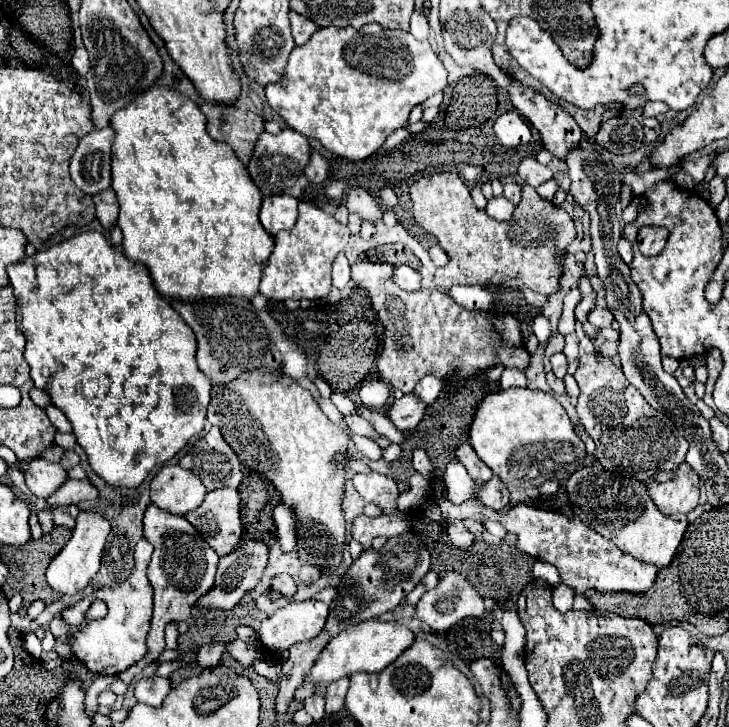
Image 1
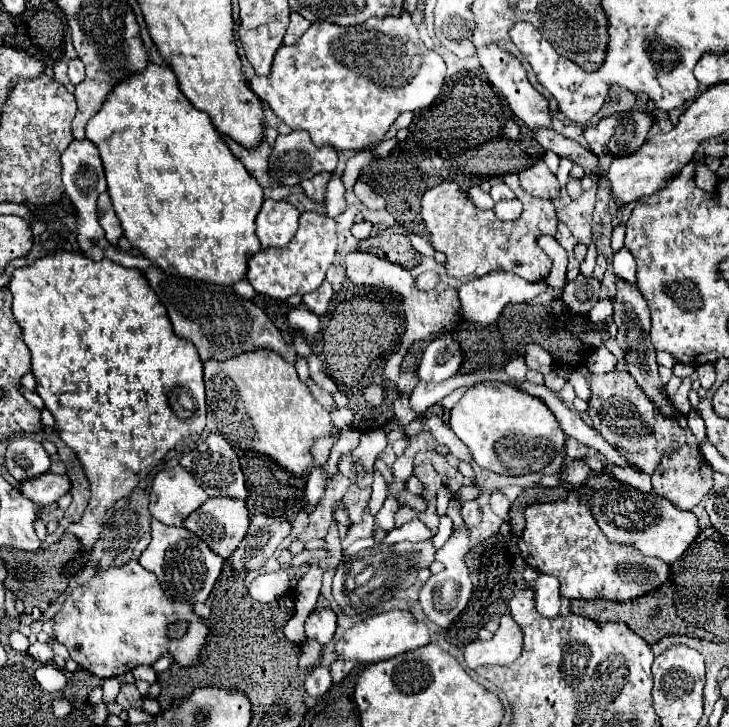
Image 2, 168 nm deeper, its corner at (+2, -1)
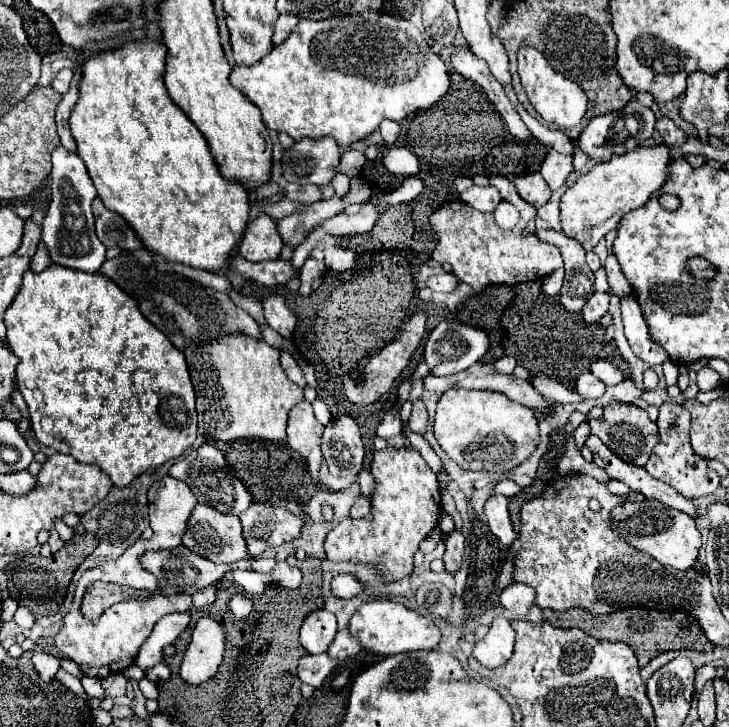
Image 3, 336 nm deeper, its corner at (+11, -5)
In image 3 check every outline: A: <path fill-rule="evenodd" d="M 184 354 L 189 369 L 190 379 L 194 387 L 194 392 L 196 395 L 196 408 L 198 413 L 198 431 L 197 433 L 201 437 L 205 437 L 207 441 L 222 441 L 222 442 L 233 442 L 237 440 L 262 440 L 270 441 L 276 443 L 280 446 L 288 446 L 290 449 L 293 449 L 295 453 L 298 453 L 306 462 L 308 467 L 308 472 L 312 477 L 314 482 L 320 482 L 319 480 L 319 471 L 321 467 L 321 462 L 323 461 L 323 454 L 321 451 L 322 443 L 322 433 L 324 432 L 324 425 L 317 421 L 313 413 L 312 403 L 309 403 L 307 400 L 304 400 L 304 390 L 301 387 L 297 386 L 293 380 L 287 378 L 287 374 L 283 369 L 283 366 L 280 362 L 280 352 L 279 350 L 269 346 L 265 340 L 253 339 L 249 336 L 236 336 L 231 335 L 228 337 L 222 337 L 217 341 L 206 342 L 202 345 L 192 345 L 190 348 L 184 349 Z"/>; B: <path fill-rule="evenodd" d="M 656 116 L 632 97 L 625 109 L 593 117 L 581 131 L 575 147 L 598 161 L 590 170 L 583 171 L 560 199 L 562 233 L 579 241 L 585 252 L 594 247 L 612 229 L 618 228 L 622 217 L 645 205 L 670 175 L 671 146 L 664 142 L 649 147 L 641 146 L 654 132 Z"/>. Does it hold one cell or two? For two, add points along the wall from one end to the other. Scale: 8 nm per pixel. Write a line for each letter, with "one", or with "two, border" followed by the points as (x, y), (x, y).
A: two, border (303, 400), (298, 402), (288, 412), (285, 429), (288, 445)
B: two, border (640, 146), (622, 154), (613, 155), (608, 160), (598, 163)

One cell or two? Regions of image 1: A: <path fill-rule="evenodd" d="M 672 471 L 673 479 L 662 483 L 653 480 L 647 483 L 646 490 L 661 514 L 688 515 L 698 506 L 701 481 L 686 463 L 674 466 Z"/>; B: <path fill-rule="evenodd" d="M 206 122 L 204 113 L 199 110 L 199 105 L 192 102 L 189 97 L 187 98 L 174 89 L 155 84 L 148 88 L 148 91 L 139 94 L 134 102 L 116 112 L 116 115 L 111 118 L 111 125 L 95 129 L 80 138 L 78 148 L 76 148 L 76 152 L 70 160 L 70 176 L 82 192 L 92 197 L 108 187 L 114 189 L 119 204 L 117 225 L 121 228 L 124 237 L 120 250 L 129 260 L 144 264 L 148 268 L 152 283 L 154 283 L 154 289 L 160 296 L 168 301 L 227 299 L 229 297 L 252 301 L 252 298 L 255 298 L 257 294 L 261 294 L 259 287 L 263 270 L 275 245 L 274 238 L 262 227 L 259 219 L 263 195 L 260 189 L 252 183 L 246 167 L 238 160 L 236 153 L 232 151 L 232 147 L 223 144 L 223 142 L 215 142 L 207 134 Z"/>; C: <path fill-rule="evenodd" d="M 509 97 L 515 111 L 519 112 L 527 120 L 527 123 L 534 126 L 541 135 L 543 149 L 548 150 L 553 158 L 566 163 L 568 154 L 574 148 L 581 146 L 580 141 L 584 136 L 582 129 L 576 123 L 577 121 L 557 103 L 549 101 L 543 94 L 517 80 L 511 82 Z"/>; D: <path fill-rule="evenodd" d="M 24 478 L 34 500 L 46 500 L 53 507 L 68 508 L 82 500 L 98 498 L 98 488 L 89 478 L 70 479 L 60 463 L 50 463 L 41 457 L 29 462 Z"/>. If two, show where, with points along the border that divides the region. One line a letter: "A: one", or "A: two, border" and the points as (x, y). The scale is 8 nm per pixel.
A: one
B: two, border (111, 125), (115, 132), (110, 149), (111, 186)
C: one
D: two, border (70, 479), (58, 489), (47, 500)

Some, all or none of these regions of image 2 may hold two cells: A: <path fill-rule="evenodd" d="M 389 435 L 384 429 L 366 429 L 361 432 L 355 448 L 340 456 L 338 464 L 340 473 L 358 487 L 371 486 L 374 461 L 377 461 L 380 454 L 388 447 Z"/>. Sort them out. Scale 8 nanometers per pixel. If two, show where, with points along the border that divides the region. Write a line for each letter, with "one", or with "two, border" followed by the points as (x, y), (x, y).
A: one

